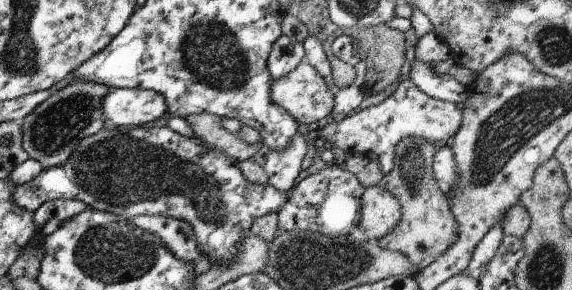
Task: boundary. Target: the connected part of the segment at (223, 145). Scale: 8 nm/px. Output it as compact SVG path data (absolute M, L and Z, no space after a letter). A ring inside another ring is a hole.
M196 113L186 117L188 124L192 126L194 134L205 142L205 146L221 150L224 154L235 158L239 163L242 160L252 158L262 145L246 144L238 134L228 132L222 126L219 116L210 113Z

